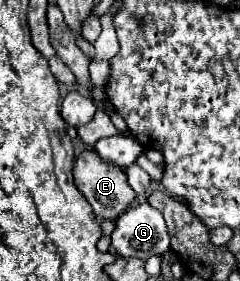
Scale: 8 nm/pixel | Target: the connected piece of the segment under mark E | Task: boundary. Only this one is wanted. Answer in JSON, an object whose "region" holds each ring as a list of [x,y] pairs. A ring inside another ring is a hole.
{"region":[[[84,149],[78,155],[76,165],[74,165],[74,181],[76,181],[76,187],[88,199],[88,203],[92,205],[96,217],[100,217],[100,219],[112,219],[114,221],[122,211],[126,211],[132,205],[132,201],[136,197],[136,193],[132,191],[132,187],[126,181],[124,169],[104,161],[94,149]]]}

